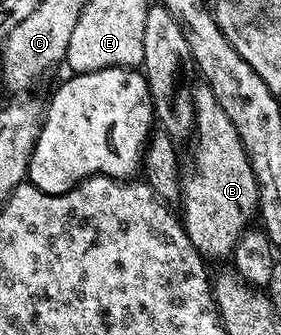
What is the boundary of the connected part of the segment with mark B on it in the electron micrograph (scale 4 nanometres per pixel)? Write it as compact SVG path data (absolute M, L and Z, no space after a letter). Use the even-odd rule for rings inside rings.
M198 83L197 89L192 89L193 109L195 110L195 122L193 123L193 169L184 173L181 181L181 198L179 201L180 211L183 213L185 232L191 238L195 250L206 261L221 260L232 257L239 238L254 223L258 215L257 199L257 175L251 170L249 159L245 153L245 147L241 141L239 130L227 118L227 110L219 106L215 94L209 89L208 84Z

